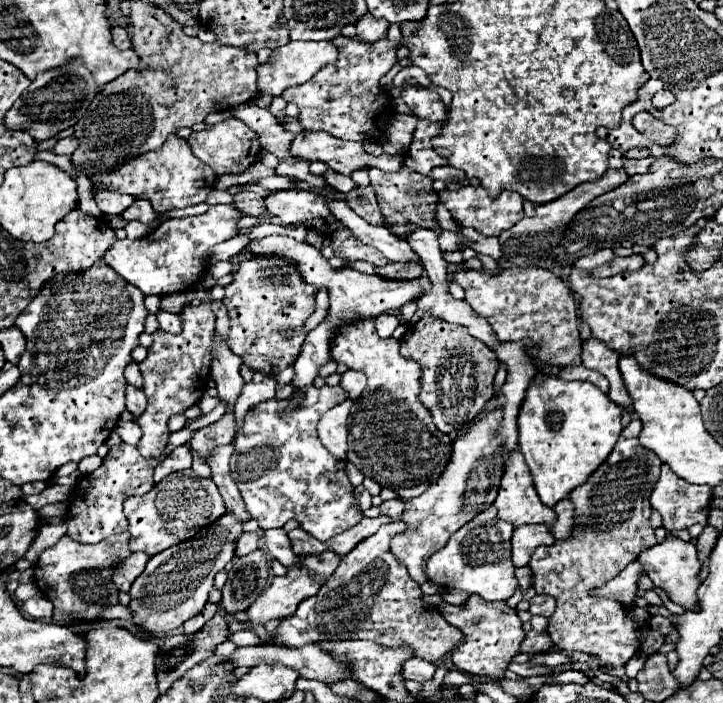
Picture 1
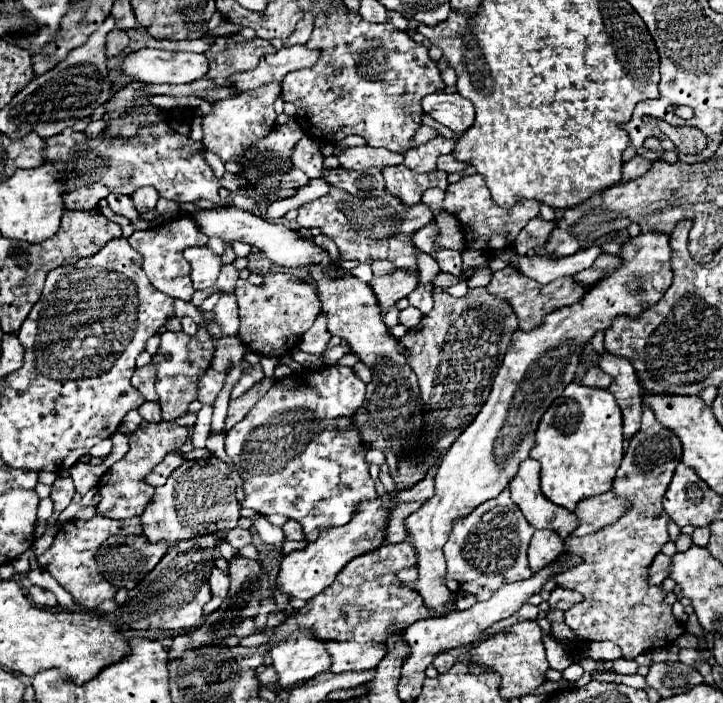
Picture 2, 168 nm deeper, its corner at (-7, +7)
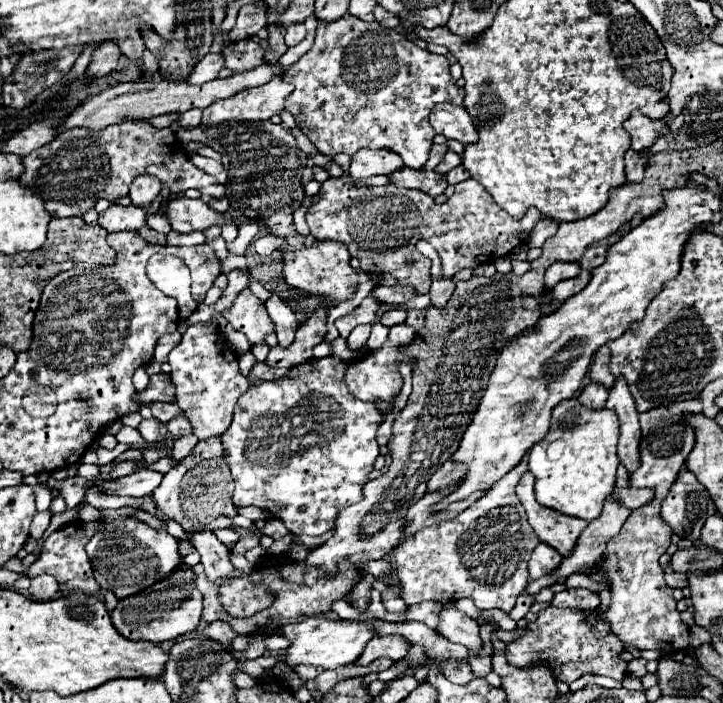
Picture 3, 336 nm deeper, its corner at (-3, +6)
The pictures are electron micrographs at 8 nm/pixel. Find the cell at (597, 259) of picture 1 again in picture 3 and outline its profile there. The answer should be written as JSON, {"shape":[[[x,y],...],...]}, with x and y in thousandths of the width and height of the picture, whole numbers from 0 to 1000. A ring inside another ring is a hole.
{"shape":[[[765,374],[762,383],[757,383],[757,388],[754,388],[757,414],[762,414],[773,400],[801,391],[801,385],[804,385],[801,374]]]}

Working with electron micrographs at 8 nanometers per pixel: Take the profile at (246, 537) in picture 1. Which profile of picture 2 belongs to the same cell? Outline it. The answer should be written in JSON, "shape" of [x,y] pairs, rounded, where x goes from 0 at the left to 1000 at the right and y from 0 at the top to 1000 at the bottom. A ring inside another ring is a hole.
{"shape":[[[322,751],[320,757],[314,757],[311,768],[322,777],[322,780],[336,780],[350,774],[350,760],[347,754],[336,754],[336,751]]]}

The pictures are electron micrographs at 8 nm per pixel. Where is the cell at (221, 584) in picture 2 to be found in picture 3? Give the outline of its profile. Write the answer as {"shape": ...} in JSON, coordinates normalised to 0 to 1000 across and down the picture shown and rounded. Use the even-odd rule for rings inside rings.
{"shape":[[[256,755],[256,758],[261,761],[272,787],[278,789],[278,801],[281,801],[289,824],[320,821],[322,804],[317,798],[317,781],[311,775],[306,775],[306,770],[297,764],[297,758],[286,758],[286,755],[275,755],[275,758]]]}

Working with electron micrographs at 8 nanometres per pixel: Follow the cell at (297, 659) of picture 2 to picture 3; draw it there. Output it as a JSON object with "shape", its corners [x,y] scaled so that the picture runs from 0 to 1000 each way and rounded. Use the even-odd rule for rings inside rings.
{"shape":[[[427,878],[416,886],[397,889],[389,900],[402,912],[397,923],[397,946],[436,946],[441,952],[466,952],[472,946],[491,943],[502,929],[508,912],[521,903],[513,883],[480,883],[480,881],[450,881],[450,878]]]}

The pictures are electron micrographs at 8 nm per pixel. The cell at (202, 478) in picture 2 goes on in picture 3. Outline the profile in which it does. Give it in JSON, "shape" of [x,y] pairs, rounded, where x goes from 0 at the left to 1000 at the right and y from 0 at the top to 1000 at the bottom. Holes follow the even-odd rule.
{"shape":[[[292,622],[286,627],[275,627],[270,639],[237,664],[228,676],[223,690],[212,698],[217,724],[225,727],[231,735],[253,747],[259,755],[284,755],[284,752],[308,752],[322,747],[322,735],[328,733],[325,718],[320,713],[320,673],[314,659],[308,656],[308,636],[303,622]]]}

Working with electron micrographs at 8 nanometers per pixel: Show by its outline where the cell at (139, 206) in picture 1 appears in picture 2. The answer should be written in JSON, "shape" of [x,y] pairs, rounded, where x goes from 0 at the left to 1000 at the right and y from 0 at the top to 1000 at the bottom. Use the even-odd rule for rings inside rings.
{"shape":[[[201,265],[201,267],[192,267],[181,282],[192,302],[206,302],[214,296],[214,290],[220,284],[220,273],[214,273],[214,267],[209,267],[209,265]]]}

